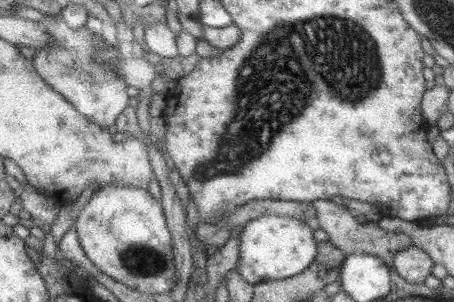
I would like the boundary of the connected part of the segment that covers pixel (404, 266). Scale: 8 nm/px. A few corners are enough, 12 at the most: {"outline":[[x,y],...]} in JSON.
{"outline":[[413,245],[394,252],[392,268],[405,282],[423,282],[434,263]]}

